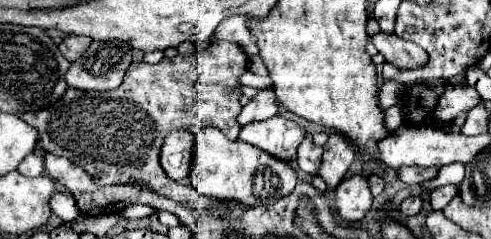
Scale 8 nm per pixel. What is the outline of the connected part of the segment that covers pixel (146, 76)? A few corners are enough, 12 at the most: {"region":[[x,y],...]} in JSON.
{"region":[[243,45],[131,63],[109,91],[69,87],[17,113],[37,145],[99,185],[139,183],[189,209],[173,187],[169,131],[239,135]]}

